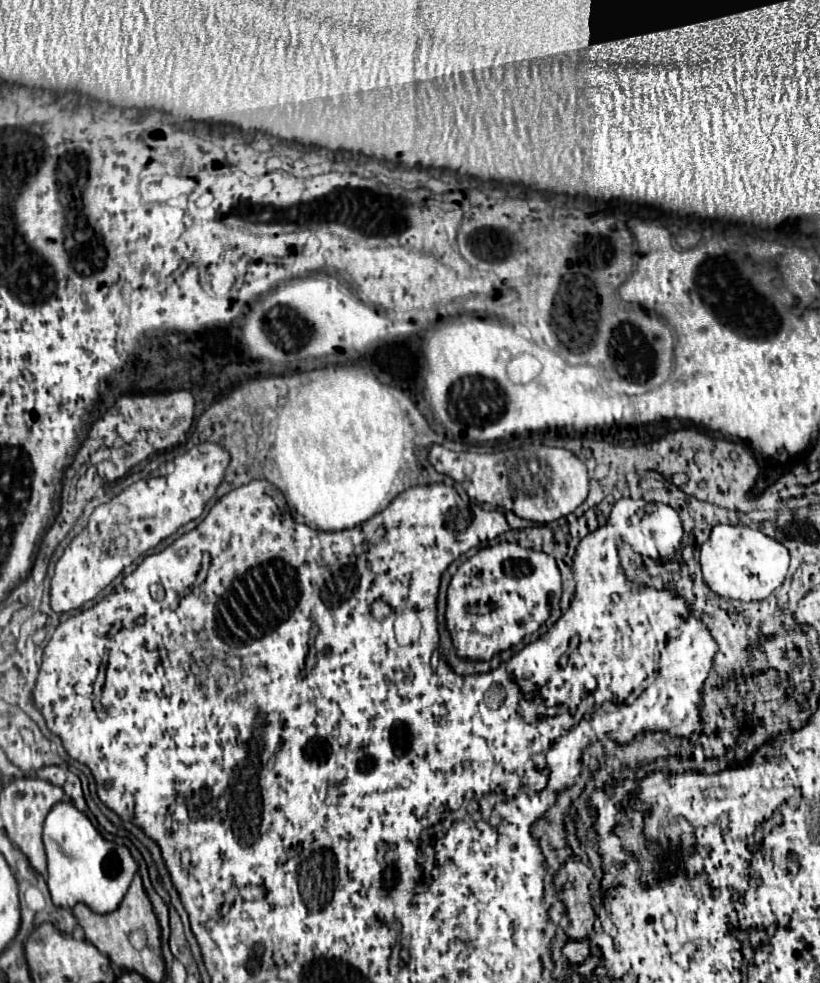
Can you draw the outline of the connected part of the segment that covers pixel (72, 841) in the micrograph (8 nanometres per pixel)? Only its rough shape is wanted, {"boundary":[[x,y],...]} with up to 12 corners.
{"boundary":[[73,801],[47,813],[55,905],[119,907],[137,863]]}

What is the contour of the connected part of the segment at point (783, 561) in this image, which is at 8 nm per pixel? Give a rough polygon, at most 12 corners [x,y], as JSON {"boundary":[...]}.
{"boundary":[[717,525],[700,547],[713,593],[769,597],[787,549],[759,529]]}

